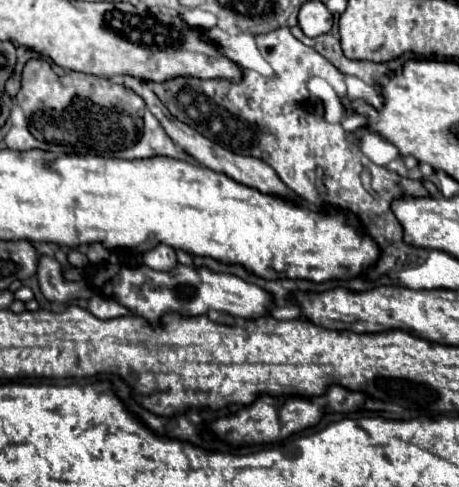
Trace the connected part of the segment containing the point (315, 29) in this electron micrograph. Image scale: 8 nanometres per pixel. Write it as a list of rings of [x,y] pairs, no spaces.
[[[308,1],[298,13],[298,25],[308,37],[318,37],[332,29],[332,13],[322,1]]]

